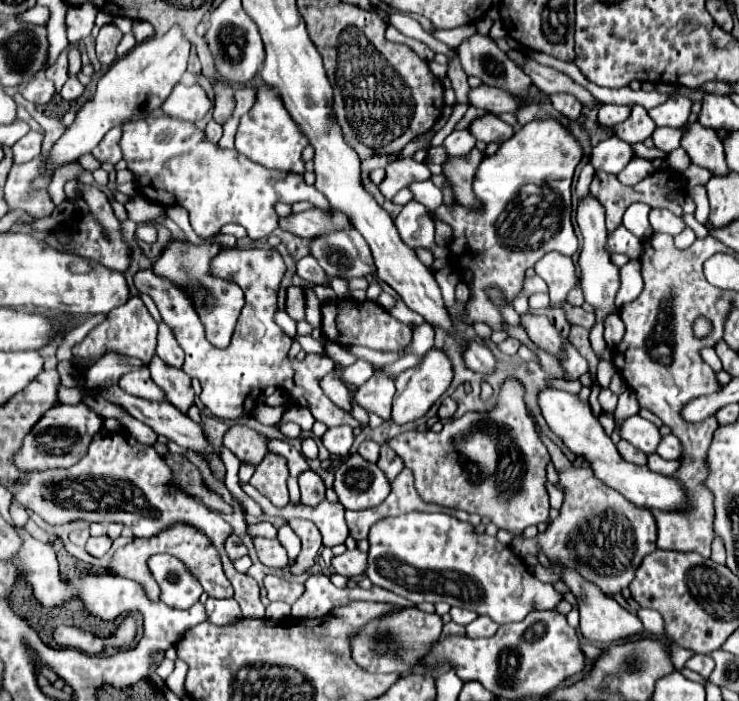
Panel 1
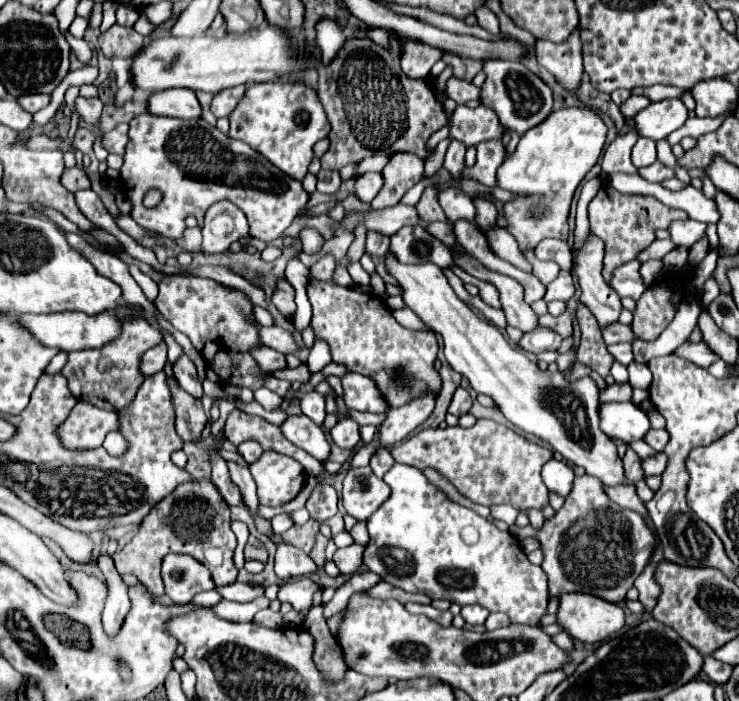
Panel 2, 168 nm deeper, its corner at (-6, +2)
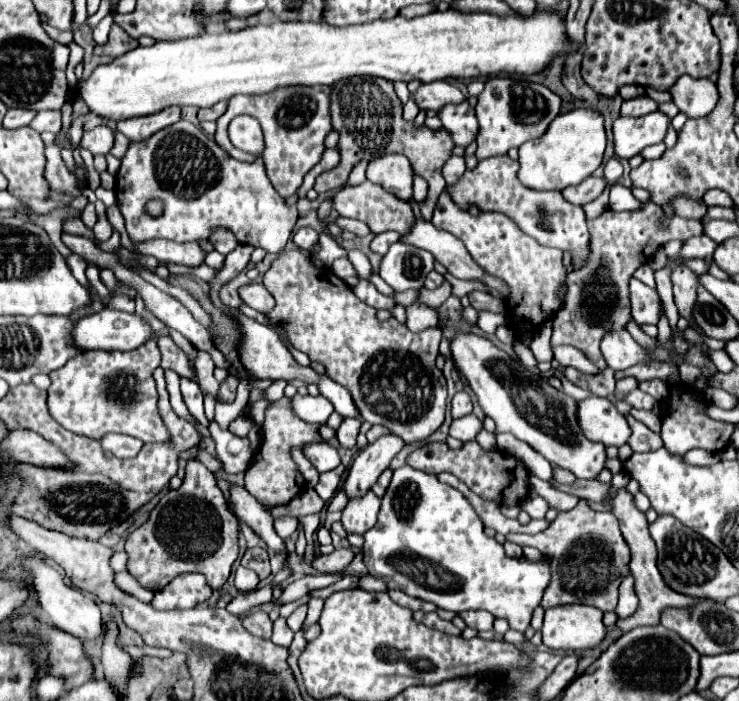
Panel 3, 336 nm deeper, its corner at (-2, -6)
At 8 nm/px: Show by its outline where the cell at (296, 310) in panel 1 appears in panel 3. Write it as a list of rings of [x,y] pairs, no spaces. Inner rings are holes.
[[[248,284],[240,288],[240,298],[244,300],[244,304],[248,304],[250,308],[268,314],[272,312],[272,308],[276,306],[276,300],[272,298],[272,294],[262,286],[262,284]]]

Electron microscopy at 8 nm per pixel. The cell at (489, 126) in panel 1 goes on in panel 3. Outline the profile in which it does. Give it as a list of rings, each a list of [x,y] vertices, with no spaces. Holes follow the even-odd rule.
[[[462,102],[458,106],[448,104],[438,112],[438,116],[440,120],[444,120],[444,128],[448,130],[456,146],[468,146],[476,140],[478,120],[474,108],[470,108],[468,102]]]

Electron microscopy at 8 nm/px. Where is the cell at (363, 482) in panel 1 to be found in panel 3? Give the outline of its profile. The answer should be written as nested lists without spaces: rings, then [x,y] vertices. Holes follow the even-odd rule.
[[[370,490],[364,496],[356,496],[356,500],[348,500],[342,510],[342,526],[346,532],[364,534],[376,524],[376,516],[380,512],[380,498]]]

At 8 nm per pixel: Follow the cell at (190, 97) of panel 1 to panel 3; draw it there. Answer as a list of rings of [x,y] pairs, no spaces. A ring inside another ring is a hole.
[[[164,108],[152,116],[136,116],[136,120],[120,120],[118,130],[130,140],[146,140],[154,132],[178,122],[182,118],[182,108]]]

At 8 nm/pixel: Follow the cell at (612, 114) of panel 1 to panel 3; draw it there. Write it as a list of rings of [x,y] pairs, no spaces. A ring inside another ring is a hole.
[[[640,96],[632,100],[624,100],[622,104],[622,116],[644,116],[648,112],[656,112],[658,104],[650,96]]]

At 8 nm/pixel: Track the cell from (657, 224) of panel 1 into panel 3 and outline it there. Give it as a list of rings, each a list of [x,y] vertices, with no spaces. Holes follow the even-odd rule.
[[[692,236],[682,242],[682,248],[676,254],[676,258],[704,258],[704,256],[712,254],[716,246],[718,244],[714,240],[710,240],[708,236]]]

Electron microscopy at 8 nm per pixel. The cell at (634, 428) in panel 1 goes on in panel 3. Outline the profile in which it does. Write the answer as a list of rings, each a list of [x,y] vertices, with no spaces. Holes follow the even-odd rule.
[[[586,398],[578,402],[578,422],[592,442],[606,446],[622,446],[628,442],[630,430],[624,414],[608,398]]]

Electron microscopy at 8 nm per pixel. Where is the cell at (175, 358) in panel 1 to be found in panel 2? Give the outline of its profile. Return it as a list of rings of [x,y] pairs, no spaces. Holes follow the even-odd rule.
[[[186,354],[176,362],[174,374],[176,374],[176,380],[178,380],[178,384],[180,384],[182,390],[186,390],[190,396],[202,400],[202,396],[204,396],[202,380],[200,380],[200,376],[198,376],[198,372],[196,372],[194,362],[192,362]]]

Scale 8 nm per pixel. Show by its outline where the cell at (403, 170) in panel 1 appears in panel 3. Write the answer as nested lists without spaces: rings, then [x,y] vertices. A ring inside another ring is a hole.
[[[388,154],[372,160],[368,164],[366,176],[370,182],[380,184],[382,188],[386,188],[388,192],[392,192],[396,198],[404,202],[412,198],[414,172],[402,154]]]

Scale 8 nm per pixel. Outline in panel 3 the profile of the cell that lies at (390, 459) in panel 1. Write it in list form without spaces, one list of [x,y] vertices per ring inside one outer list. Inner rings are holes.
[[[410,466],[394,470],[392,482],[382,496],[378,522],[364,534],[362,554],[368,574],[388,582],[392,588],[398,588],[408,596],[418,596],[420,600],[430,600],[438,608],[456,614],[464,610],[488,610],[494,618],[506,618],[510,628],[518,632],[524,632],[530,626],[532,612],[540,604],[542,592],[550,582],[548,562],[532,564],[506,556],[502,544],[484,534],[482,520],[458,490],[438,482],[436,476]]]

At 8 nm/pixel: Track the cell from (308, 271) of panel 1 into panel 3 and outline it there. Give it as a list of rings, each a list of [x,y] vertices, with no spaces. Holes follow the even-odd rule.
[[[298,228],[292,236],[294,244],[300,248],[300,250],[306,250],[310,252],[316,244],[318,244],[318,232],[312,230],[312,228]]]

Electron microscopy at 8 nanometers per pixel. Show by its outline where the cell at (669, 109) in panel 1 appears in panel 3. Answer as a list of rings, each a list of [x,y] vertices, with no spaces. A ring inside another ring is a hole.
[[[660,110],[640,116],[640,118],[620,116],[612,126],[616,156],[632,158],[640,154],[646,146],[664,142],[670,122],[672,120]]]

